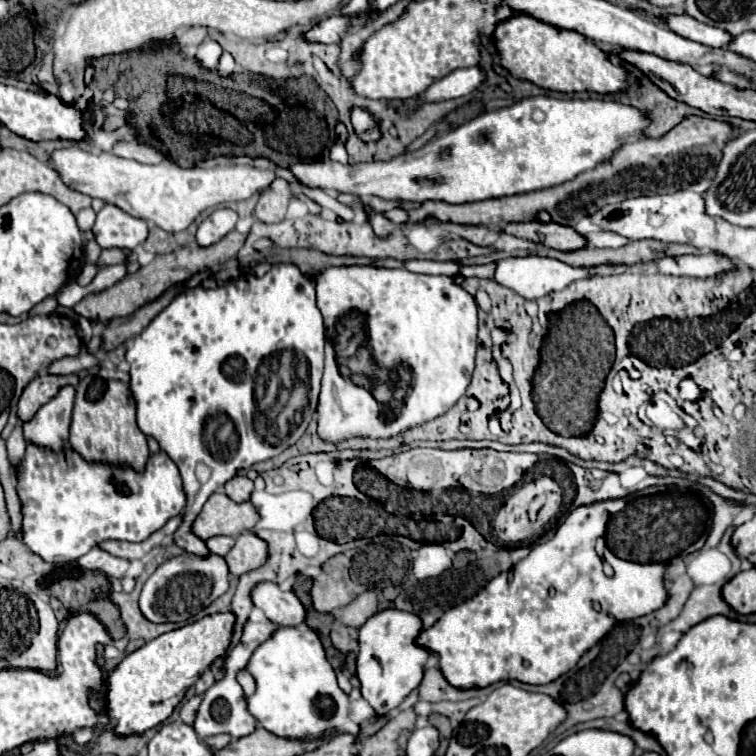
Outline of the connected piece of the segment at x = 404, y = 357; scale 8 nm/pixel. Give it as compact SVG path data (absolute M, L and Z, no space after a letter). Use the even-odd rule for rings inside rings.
M331 266L321 270L315 278L317 288L317 308L323 314L327 328L327 344L325 344L325 374L321 380L321 394L319 394L319 436L329 442L339 442L351 436L371 436L371 438L387 438L397 436L407 428L433 420L447 412L463 394L471 382L471 374L475 368L475 348L477 348L477 304L471 294L467 294L461 286L453 284L449 276L425 276L413 274L405 268L373 268L373 266ZM357 312L365 318L365 334L367 344L375 362L381 368L397 368L407 366L411 368L411 384L405 396L405 406L401 410L385 410L383 402L375 400L375 396L351 382L351 378L341 376L333 338L337 336L337 324L343 320L345 314Z

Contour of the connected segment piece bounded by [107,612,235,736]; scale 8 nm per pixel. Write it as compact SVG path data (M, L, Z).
M219 612L205 616L193 624L161 634L139 650L131 652L107 676L107 716L117 722L115 734L143 734L149 728L165 722L177 704L183 700L187 688L223 656L231 644L235 614Z

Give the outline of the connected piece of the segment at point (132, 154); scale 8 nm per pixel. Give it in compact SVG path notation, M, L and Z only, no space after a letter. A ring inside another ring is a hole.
M131 140L131 142L121 142L113 148L113 152L117 156L123 156L123 158L133 158L133 160L139 160L139 162L145 162L145 164L157 164L161 162L161 152L153 150L151 146L145 146L137 140Z

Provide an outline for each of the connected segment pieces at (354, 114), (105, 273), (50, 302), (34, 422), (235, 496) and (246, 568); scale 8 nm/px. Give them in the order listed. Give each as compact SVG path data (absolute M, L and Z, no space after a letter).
M351 108L351 124L355 130L355 136L363 142L377 142L381 140L381 128L379 120L373 116L371 110L367 108Z
M117 264L117 266L105 266L97 272L97 276L91 280L89 284L89 292L91 294L97 294L99 290L107 290L107 286L113 286L115 282L123 280L127 274L127 268L123 264Z
M51 296L51 298L45 298L43 302L39 302L39 306L35 306L32 308L31 311L28 313L28 316L34 316L39 314L48 315L53 312L57 308L57 300Z
M61 388L61 392L41 406L29 422L21 424L25 442L35 442L35 446L43 446L45 450L63 450L69 442L73 400L75 388Z
M235 476L235 478L231 478L231 482L227 482L227 486L223 490L231 500L245 502L253 492L253 482L247 476Z
M245 532L237 536L235 546L229 550L225 560L229 564L231 574L241 576L263 566L263 562L267 562L267 554L269 554L267 542L263 542L263 538L259 538L253 532Z

